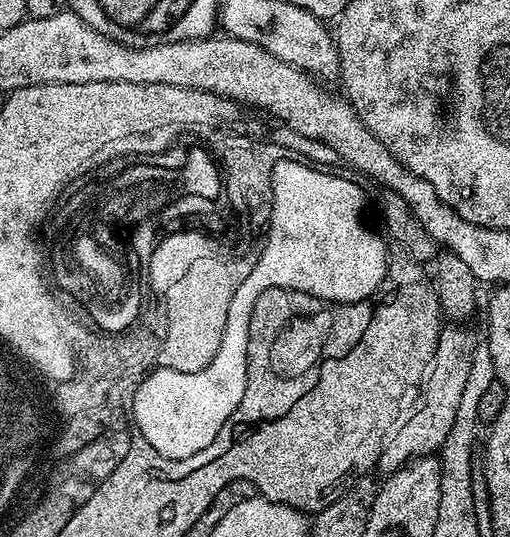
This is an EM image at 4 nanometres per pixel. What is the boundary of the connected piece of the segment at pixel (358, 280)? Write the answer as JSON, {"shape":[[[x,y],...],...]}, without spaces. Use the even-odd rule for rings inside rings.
{"shape":[[[278,160],[273,165],[273,211],[263,238],[265,247],[262,248],[261,255],[255,258],[247,280],[243,280],[235,296],[231,296],[231,308],[227,308],[227,328],[223,332],[219,352],[215,352],[215,360],[211,360],[211,364],[199,372],[155,369],[140,379],[141,387],[137,391],[132,391],[136,433],[141,434],[147,444],[151,444],[151,448],[155,448],[155,452],[162,454],[165,459],[185,459],[207,448],[207,444],[211,444],[215,436],[219,436],[225,422],[235,412],[239,400],[243,400],[247,372],[251,365],[249,321],[253,318],[253,309],[256,308],[261,294],[268,290],[298,290],[301,294],[309,293],[310,295],[305,295],[313,300],[325,298],[321,300],[329,304],[358,302],[369,298],[381,287],[388,271],[391,258],[390,255],[385,255],[386,239],[380,233],[377,235],[365,230],[361,223],[361,209],[365,206],[364,192],[351,179],[333,174],[337,172],[330,172],[301,160],[285,161]],[[304,262],[305,270],[293,270],[293,266],[301,266]]]}

